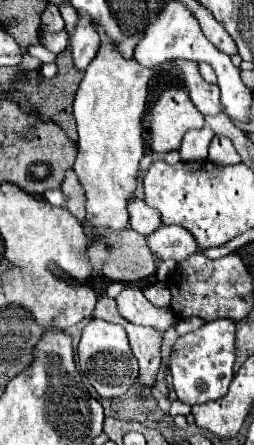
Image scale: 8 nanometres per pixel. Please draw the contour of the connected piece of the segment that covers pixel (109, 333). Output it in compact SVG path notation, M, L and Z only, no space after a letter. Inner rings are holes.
M97 318L89 320L89 324L83 328L81 342L77 346L77 362L79 362L79 370L89 378L91 386L103 398L121 398L133 388L139 376L139 366L135 356L131 354L125 330L121 326Z

